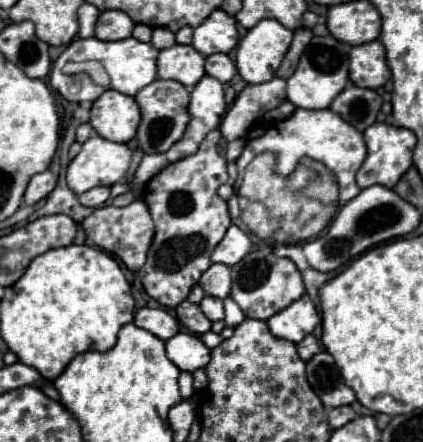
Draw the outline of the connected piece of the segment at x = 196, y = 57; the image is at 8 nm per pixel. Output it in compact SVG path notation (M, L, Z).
M172 45L158 55L158 77L174 79L186 87L196 85L204 77L204 55L192 45Z

